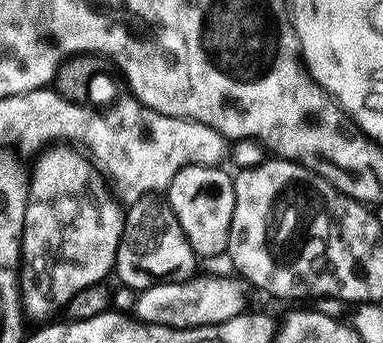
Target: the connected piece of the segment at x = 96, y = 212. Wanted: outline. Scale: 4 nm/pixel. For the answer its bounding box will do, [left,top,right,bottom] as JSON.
[18,143,123,323]

